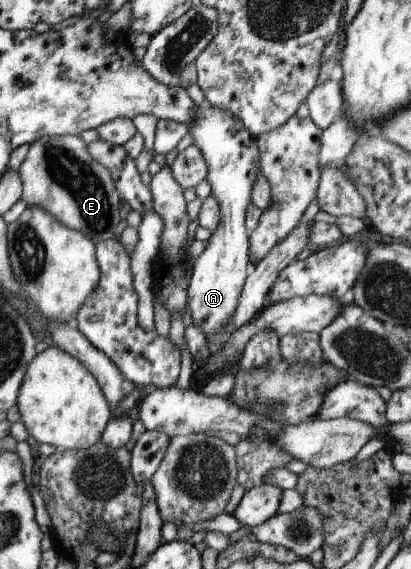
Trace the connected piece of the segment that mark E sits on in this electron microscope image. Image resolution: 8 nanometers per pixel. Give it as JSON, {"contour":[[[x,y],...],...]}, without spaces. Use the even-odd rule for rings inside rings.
{"contour":[[[80,135],[45,136],[30,145],[25,161],[17,171],[22,181],[22,199],[27,207],[38,207],[57,223],[77,230],[91,241],[101,243],[114,239],[115,229],[122,221],[119,204],[122,202],[110,173],[96,162],[89,153],[88,145]]]}

